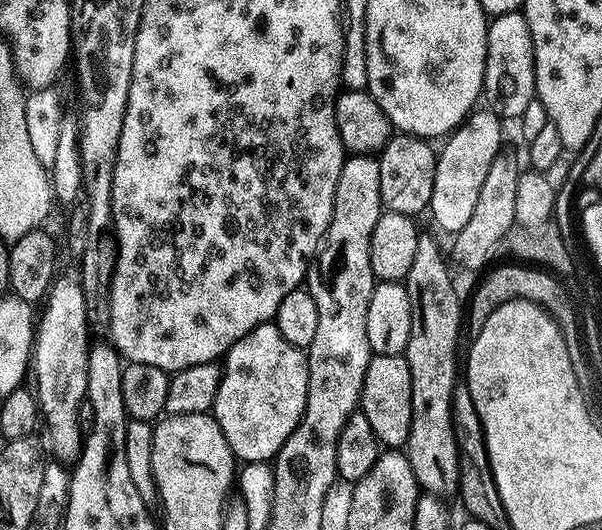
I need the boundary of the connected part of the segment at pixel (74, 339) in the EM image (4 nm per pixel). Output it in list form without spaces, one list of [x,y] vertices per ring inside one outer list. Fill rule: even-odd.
[[[77,265],[64,267],[53,278],[52,286],[44,298],[44,310],[38,318],[33,341],[32,372],[35,378],[34,393],[40,405],[41,419],[48,426],[48,434],[55,456],[62,462],[74,464],[83,450],[84,432],[77,420],[77,410],[86,400],[88,380],[91,377],[90,331],[85,317],[85,302],[82,292],[81,272]]]

